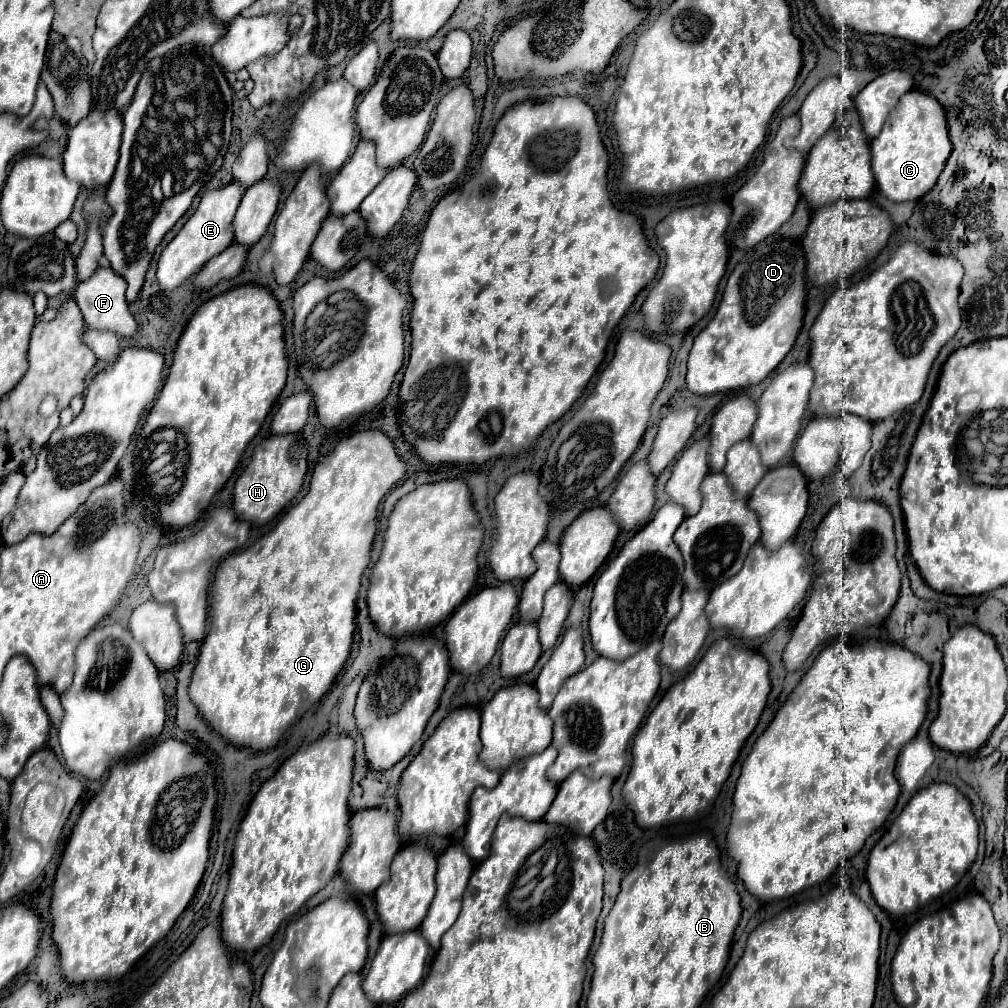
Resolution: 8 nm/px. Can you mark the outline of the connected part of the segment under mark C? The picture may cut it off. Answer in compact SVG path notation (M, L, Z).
M911 90L897 102L881 134L871 140L871 170L879 192L893 202L919 200L937 182L951 154L947 118L933 96Z

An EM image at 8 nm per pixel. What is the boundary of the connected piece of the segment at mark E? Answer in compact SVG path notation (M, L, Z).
M231 182L219 190L207 190L193 212L193 216L185 222L185 226L179 230L179 234L163 248L159 262L157 262L157 282L161 290L173 290L179 284L183 284L187 278L191 278L203 264L207 264L213 256L223 252L227 246L233 244L231 236L231 222L239 208L239 202L243 198L245 188L239 188L239 184Z

